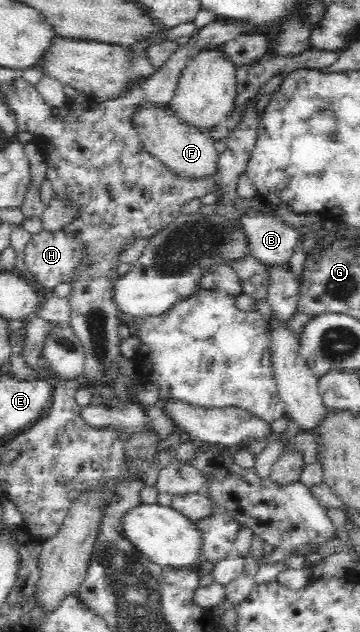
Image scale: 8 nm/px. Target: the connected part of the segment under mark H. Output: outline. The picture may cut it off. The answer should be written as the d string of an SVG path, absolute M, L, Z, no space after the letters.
M41 230L30 237L21 257L37 283L53 290L71 279L71 271L81 259L81 244L63 230Z

